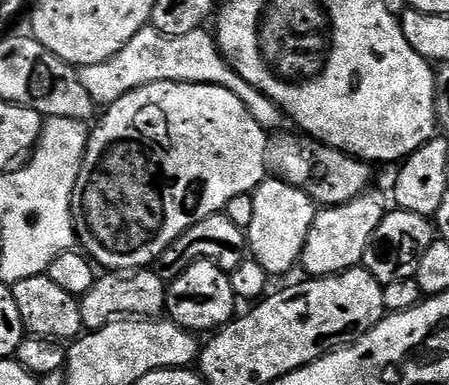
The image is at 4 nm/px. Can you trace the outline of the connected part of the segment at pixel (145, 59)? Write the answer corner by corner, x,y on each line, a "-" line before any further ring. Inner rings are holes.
151,28
139,30
134,40
130,40
130,44
126,44
126,48
122,48
113,58
87,67
86,74
90,79
93,95
119,96
151,82
201,82
234,92
234,96
238,96
238,100
246,104
250,116
254,116
254,120
258,120
258,124
264,129
268,130
286,122
284,111
278,108
278,104
274,104
274,100
258,92
258,88
246,84
246,80
242,80
242,76
238,76
238,72
234,72
224,61
216,46
215,37
206,31
207,29
201,28
186,32
186,36
167,38
165,34

